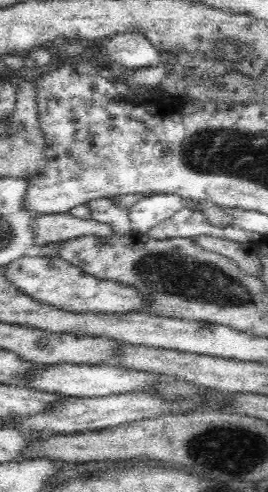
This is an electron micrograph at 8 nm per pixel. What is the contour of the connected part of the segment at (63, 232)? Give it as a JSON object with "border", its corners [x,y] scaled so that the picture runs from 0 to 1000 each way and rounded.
{"border":[[[261,431],[164,435],[138,439],[127,449],[127,498],[246,492],[257,486],[351,476],[396,482],[422,474],[414,465],[403,455],[373,453],[347,443],[302,445]]]}

